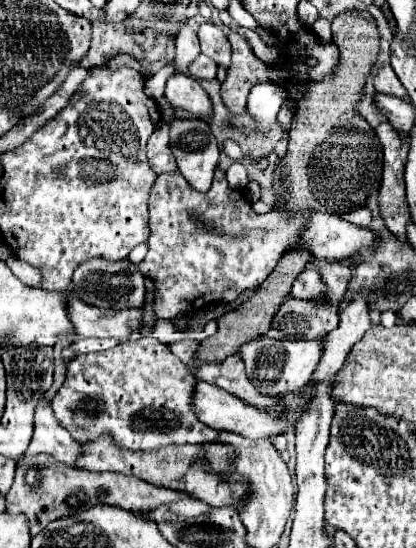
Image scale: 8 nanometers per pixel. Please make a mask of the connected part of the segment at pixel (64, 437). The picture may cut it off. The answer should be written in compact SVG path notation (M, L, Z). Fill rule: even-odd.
M43 399L35 409L35 433L27 449L27 455L39 453L49 453L69 467L75 467L77 457L81 457L81 443L71 439L69 431L55 421L51 405Z

